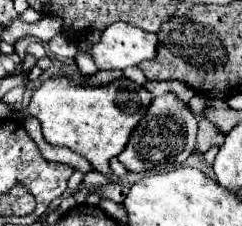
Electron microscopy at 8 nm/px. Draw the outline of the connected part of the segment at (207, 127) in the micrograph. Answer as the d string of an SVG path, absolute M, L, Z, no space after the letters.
M200 119L198 121L198 141L196 141L196 151L204 153L208 151L212 145L222 145L222 133L216 131L216 127L206 121L206 119Z

